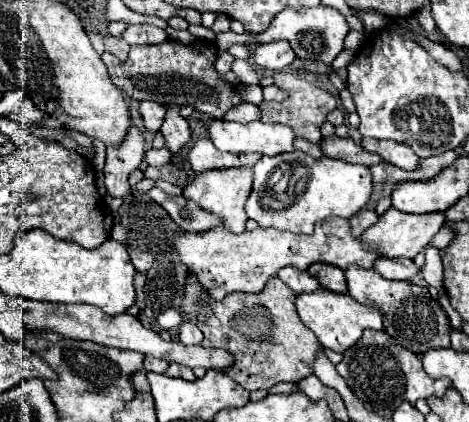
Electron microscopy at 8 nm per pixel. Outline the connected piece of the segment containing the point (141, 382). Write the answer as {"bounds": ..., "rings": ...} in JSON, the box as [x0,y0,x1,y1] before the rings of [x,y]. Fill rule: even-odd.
{"bounds":[133,368,150,393],"rings":[[[143,368],[133,376],[133,384],[137,393],[150,392],[150,385],[146,374],[147,371]]]}

